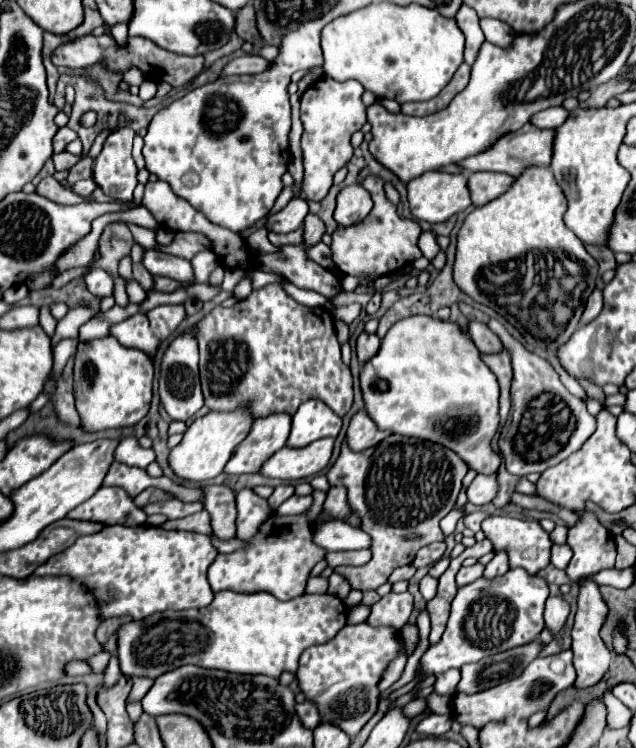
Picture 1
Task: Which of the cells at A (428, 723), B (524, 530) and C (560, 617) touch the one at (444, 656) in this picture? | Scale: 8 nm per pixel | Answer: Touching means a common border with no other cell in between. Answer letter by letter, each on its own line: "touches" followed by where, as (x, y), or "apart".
A: apart
B: touches (524, 570)
C: touches (543, 612)

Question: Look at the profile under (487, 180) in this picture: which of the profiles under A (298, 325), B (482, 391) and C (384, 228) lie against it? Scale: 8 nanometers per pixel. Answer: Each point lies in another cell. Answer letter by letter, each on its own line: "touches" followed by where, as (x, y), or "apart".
A: apart
B: apart
C: apart

